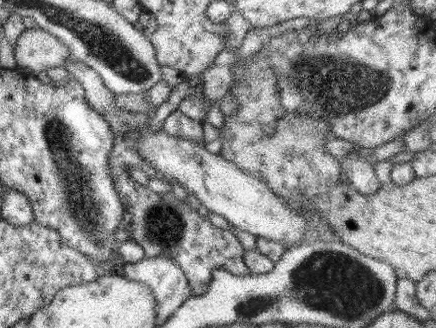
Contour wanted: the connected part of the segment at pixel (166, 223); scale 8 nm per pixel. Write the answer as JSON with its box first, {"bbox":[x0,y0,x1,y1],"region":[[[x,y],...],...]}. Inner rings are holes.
{"bbox":[114,166,251,295],"region":[[[124,166],[115,173],[114,187],[123,203],[123,221],[119,231],[129,231],[130,240],[139,244],[147,258],[171,258],[186,274],[192,295],[201,295],[209,289],[216,270],[229,271],[237,276],[251,274],[243,261],[245,249],[231,231],[211,224],[188,203],[179,201],[173,192],[159,194],[148,186],[137,184]]]}

